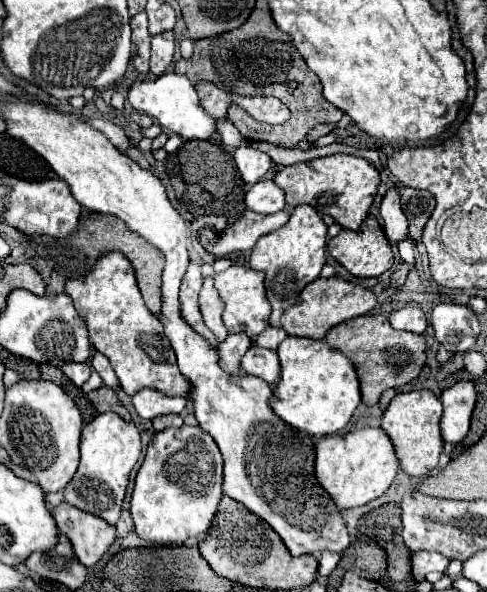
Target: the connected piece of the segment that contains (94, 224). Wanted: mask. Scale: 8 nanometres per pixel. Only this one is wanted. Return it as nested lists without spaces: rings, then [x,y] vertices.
[[[88,213],[84,215],[84,221],[78,223],[78,229],[72,231],[70,245],[80,247],[80,265],[94,265],[100,253],[106,253],[106,251],[120,251],[122,255],[126,255],[136,271],[138,287],[140,287],[146,307],[154,315],[160,315],[160,277],[162,277],[162,267],[164,267],[162,253],[156,247],[150,247],[150,243],[146,243],[142,237],[136,237],[134,233],[130,233],[126,223],[122,223],[118,217],[112,217],[112,215]]]

